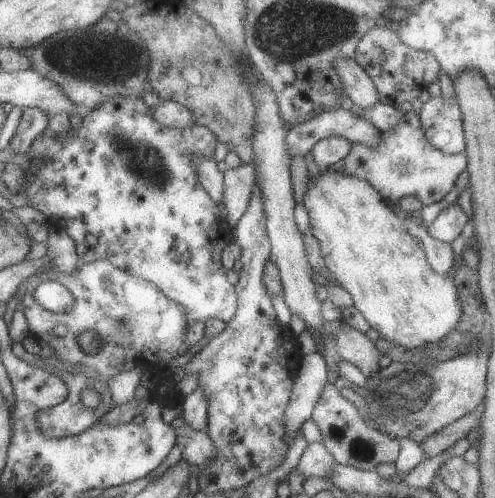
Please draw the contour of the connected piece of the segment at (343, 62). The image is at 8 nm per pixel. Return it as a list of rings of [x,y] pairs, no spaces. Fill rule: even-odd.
[[[339,58],[334,64],[338,76],[342,78],[342,86],[346,95],[352,100],[354,109],[368,110],[380,102],[380,94],[366,71],[356,60]]]

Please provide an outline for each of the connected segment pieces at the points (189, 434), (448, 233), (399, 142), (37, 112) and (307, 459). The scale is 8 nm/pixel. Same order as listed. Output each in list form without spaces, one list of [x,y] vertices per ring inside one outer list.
[[[184,423],[174,428],[176,433],[176,446],[182,451],[182,459],[190,464],[204,466],[216,458],[216,444],[205,431],[195,431]]]
[[[457,201],[439,211],[438,215],[431,224],[425,225],[432,238],[447,243],[452,243],[470,220]]]
[[[414,110],[404,113],[404,118],[396,124],[396,130],[392,128],[388,132],[382,132],[378,146],[370,148],[370,146],[353,142],[352,150],[350,150],[348,156],[343,161],[344,164],[342,164],[340,170],[344,174],[357,176],[360,180],[365,180],[372,184],[387,202],[398,204],[400,198],[403,196],[416,196],[416,198],[421,200],[423,206],[442,201],[446,194],[455,186],[457,176],[467,168],[468,164],[466,153],[446,154],[430,144],[423,131],[420,117]]]
[[[28,107],[22,116],[18,134],[12,140],[11,149],[18,154],[30,152],[36,138],[44,134],[50,125],[50,113],[38,107]]]
[[[312,442],[306,446],[306,450],[302,453],[298,466],[295,466],[295,469],[305,479],[325,478],[327,481],[330,481],[332,468],[336,464],[336,459],[323,442]]]

